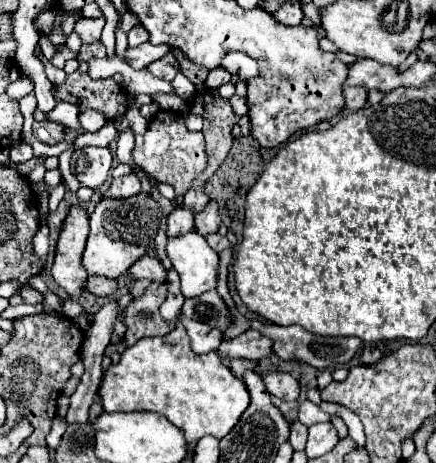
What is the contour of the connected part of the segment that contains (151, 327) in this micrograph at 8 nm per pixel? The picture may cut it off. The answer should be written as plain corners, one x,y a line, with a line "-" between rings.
150,283
140,299
130,301
124,309
126,335
124,341
134,345
142,337
170,333
170,321
162,319
160,305
166,299
166,283

